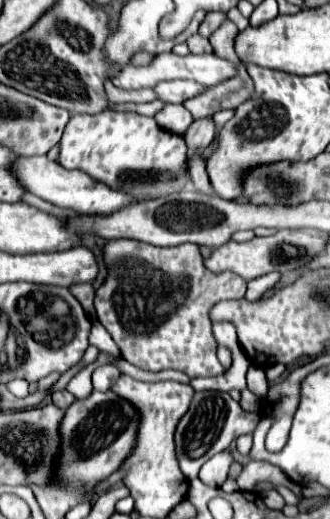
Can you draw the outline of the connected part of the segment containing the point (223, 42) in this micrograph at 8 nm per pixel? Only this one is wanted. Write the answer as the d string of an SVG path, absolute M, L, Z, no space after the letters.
M223 21L223 25L209 37L213 51L217 55L225 55L227 59L237 59L235 55L235 35L239 29L231 21Z

